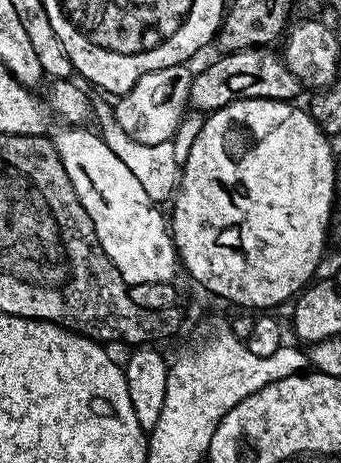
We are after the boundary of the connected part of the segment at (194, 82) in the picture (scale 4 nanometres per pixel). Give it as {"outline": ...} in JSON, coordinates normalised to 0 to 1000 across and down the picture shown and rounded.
{"outline":[[[780,102],[707,106],[689,114],[651,114],[607,149],[572,156],[557,168],[557,227],[581,240],[654,235],[686,218],[710,214],[798,214],[859,220],[862,210],[891,201],[891,186],[839,140]]]}

